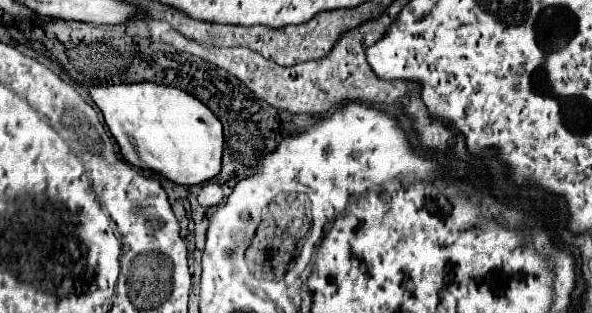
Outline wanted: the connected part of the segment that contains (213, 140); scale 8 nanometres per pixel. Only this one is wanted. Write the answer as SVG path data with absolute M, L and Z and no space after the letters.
M127 83L127 85L111 85L111 87L91 87L89 89L89 95L93 99L93 103L101 109L103 117L105 117L105 123L111 131L111 135L115 137L119 149L121 149L121 155L123 157L129 157L129 161L137 167L137 169L151 169L163 177L167 177L169 181L173 183L179 183L179 185L197 185L197 183L205 183L209 179L213 179L219 171L221 171L221 153L223 153L223 129L221 129L221 121L211 113L209 107L205 107L199 99L195 99L193 95L181 91L181 89L175 89L175 87L167 87L167 85L157 85L157 83Z

